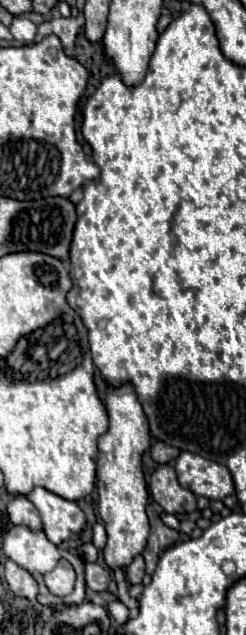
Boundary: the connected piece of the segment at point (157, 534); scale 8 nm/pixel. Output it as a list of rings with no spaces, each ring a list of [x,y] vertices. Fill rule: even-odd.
[[[150,501],[150,503],[148,503],[146,513],[148,513],[148,519],[150,519],[150,537],[148,537],[148,543],[146,543],[142,555],[144,555],[144,561],[146,561],[146,573],[152,575],[152,573],[154,573],[154,567],[156,567],[156,563],[158,563],[160,553],[162,553],[166,547],[174,545],[174,543],[178,541],[180,533],[174,531],[174,529],[170,529],[170,527],[166,527],[166,525],[162,523],[162,519],[160,519],[162,507],[160,507],[156,501]]]

